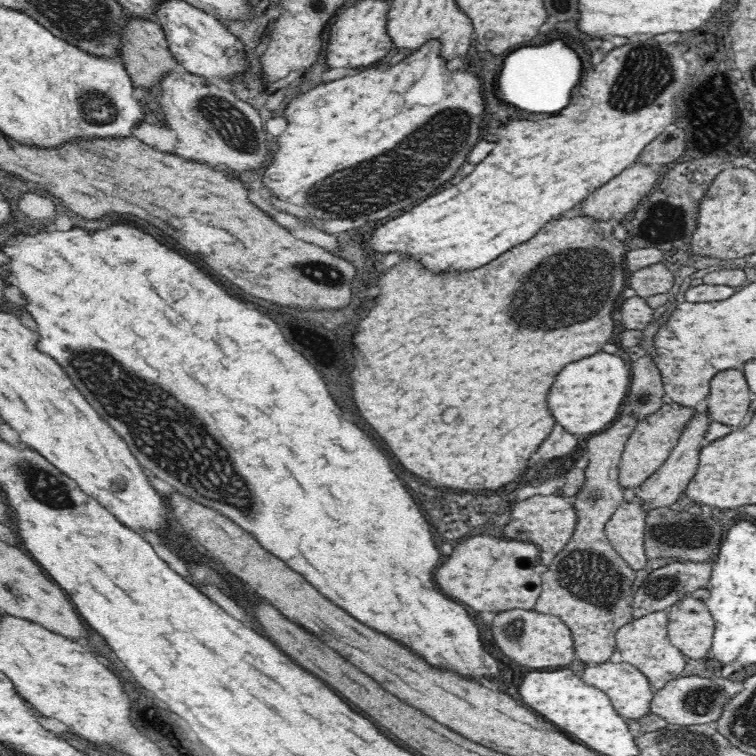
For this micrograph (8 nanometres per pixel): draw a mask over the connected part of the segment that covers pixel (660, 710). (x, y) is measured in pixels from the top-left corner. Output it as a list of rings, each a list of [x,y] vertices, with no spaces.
[[[695,675],[673,679],[664,688],[655,691],[653,697],[650,702],[652,714],[664,718],[668,725],[692,726],[714,724],[734,695],[726,694],[726,690],[710,678]]]

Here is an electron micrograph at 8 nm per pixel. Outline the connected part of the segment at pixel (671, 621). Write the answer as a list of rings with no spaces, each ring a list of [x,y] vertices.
[[[686,595],[670,606],[666,613],[671,643],[690,658],[710,657],[715,622],[706,603]]]

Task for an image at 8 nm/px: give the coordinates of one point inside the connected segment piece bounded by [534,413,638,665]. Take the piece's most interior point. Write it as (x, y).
(593, 599)

